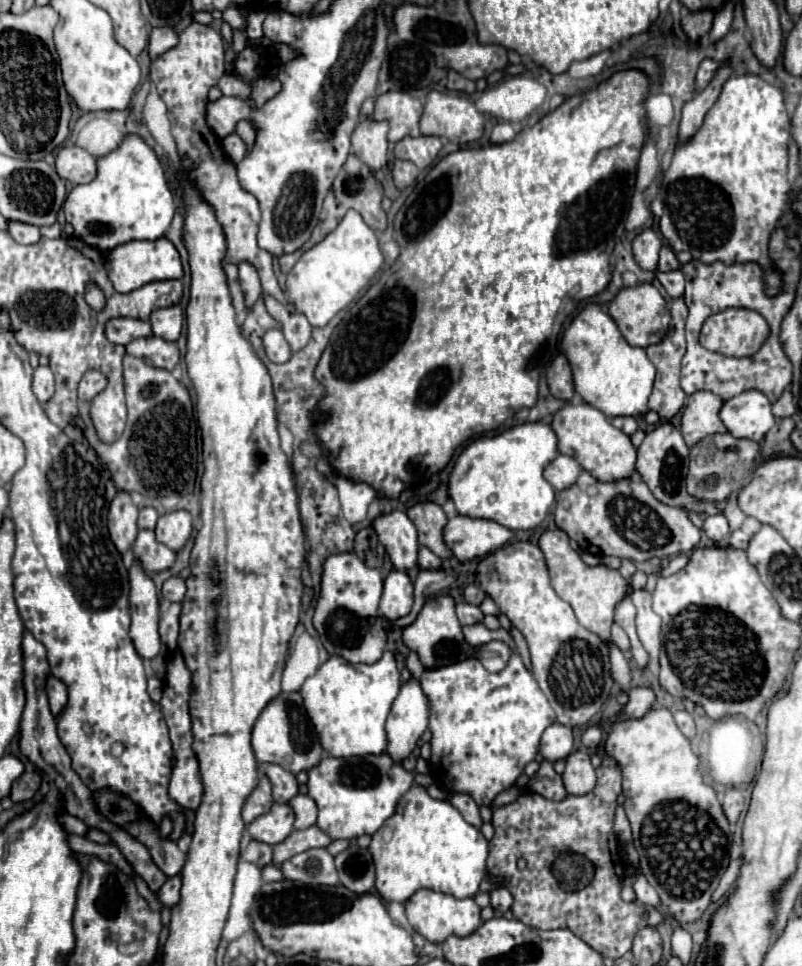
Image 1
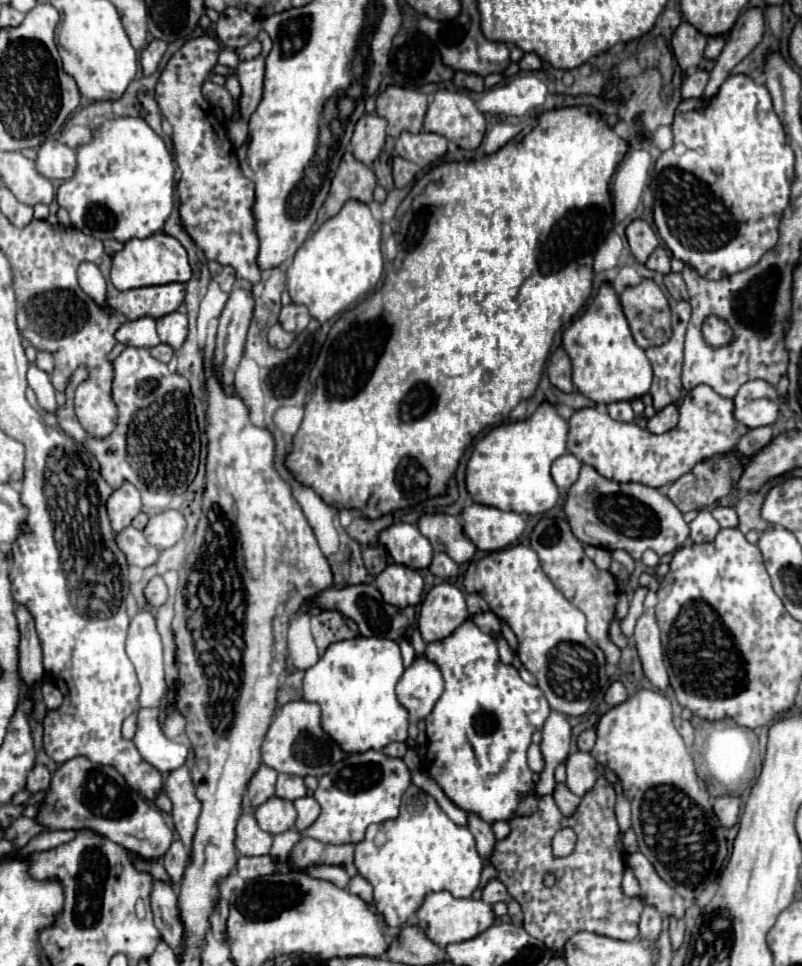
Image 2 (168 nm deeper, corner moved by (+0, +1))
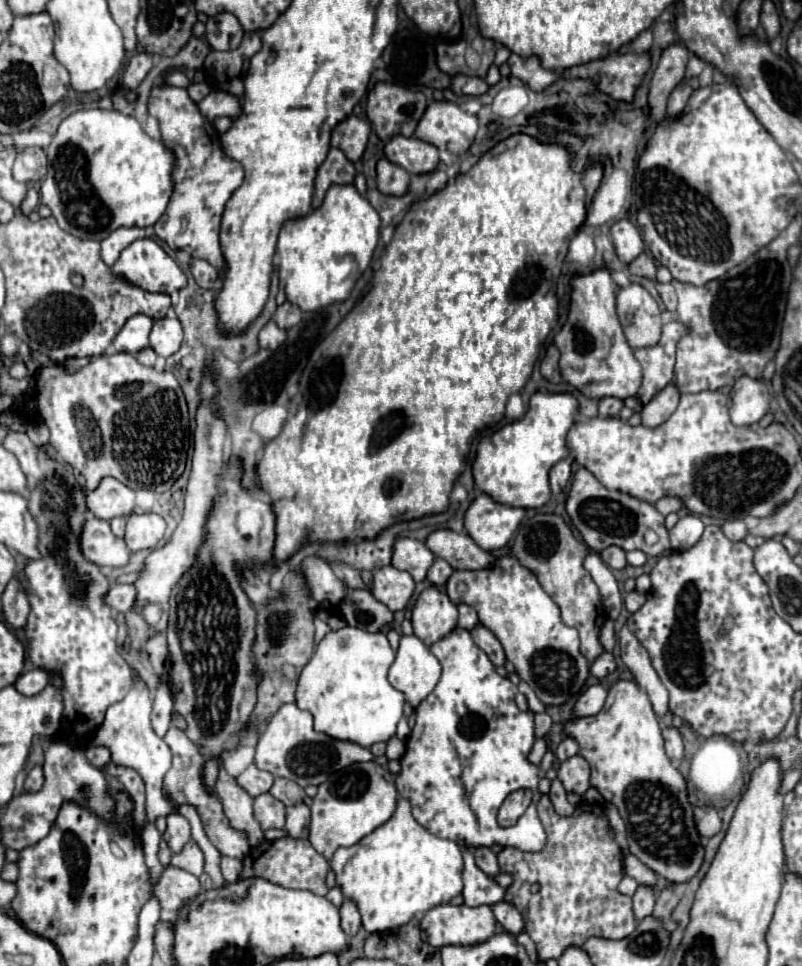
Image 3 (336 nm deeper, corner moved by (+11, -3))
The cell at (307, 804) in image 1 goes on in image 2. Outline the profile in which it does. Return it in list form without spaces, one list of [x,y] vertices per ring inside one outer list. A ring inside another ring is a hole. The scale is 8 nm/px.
[[[305,795],[305,797],[301,797],[301,799],[295,799],[293,805],[295,805],[295,809],[297,809],[297,823],[295,823],[295,827],[297,827],[299,831],[303,831],[303,829],[307,829],[309,825],[313,825],[315,819],[317,819],[317,815],[321,813],[321,807],[319,807],[319,803],[313,799],[313,795]]]

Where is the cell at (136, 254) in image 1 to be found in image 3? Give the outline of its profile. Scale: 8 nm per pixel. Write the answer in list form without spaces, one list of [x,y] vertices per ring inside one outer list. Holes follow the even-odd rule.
[[[148,237],[130,243],[122,251],[120,259],[112,265],[112,273],[150,293],[172,293],[174,289],[182,289],[186,285],[186,275],[178,267],[178,263],[156,241],[152,241]]]

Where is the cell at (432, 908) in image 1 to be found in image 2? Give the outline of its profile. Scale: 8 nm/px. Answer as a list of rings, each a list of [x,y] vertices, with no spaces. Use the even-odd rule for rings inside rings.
[[[439,891],[439,893],[431,893],[425,897],[423,905],[417,911],[417,921],[423,927],[425,935],[445,947],[449,943],[459,943],[465,939],[473,939],[477,937],[481,931],[489,929],[495,923],[495,913],[493,907],[485,901],[475,901],[475,899],[457,899],[447,891]]]

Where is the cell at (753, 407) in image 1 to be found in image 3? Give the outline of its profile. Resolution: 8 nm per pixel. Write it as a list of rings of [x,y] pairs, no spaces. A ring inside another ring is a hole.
[[[744,375],[734,383],[730,397],[730,419],[738,427],[758,423],[768,413],[770,391],[762,381]]]

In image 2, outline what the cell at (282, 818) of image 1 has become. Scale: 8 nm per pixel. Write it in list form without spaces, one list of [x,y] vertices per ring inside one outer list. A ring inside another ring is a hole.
[[[273,797],[273,799],[267,799],[261,807],[257,807],[255,817],[263,831],[277,835],[277,833],[283,833],[295,825],[297,811],[291,801]]]

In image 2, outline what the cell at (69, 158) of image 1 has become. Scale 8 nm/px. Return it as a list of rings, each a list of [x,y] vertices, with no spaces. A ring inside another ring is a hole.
[[[45,141],[37,149],[35,157],[37,173],[45,175],[47,179],[69,179],[75,173],[75,151],[65,147],[57,141]]]

